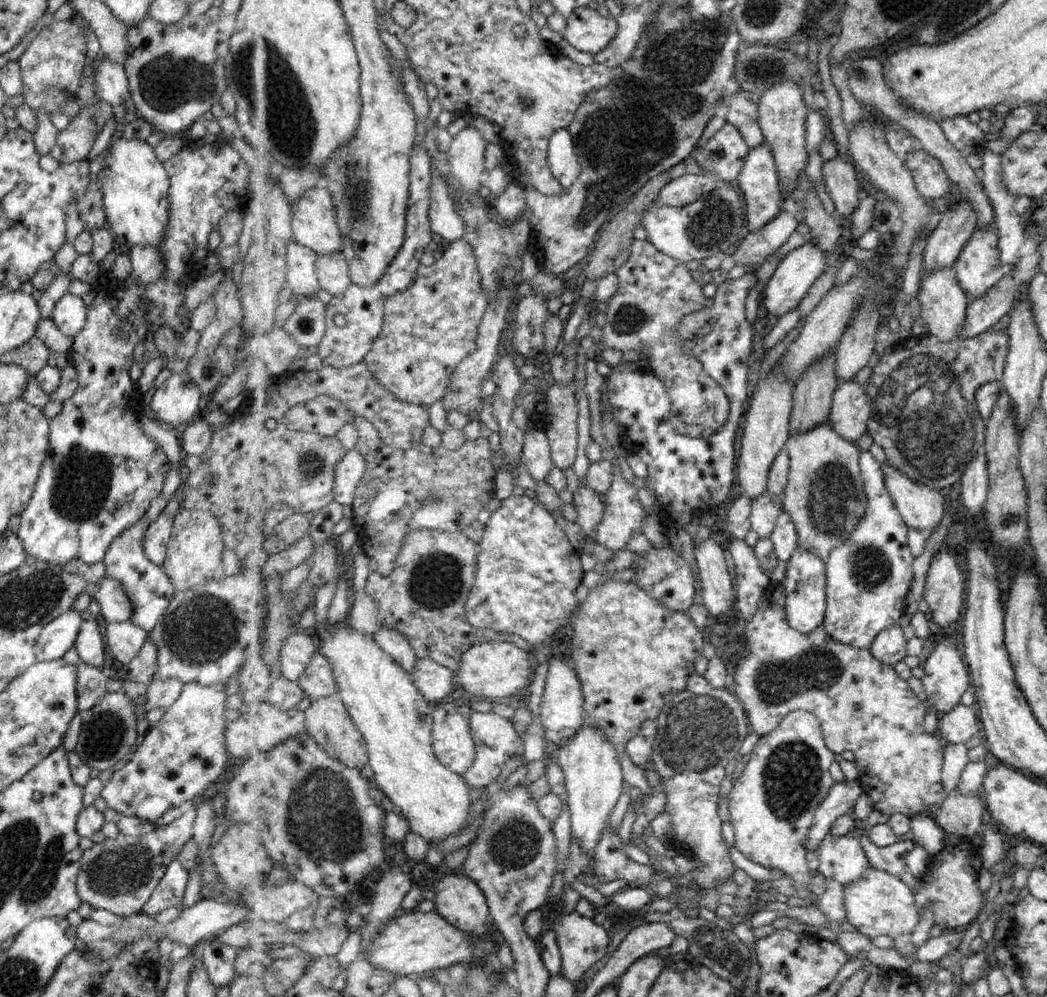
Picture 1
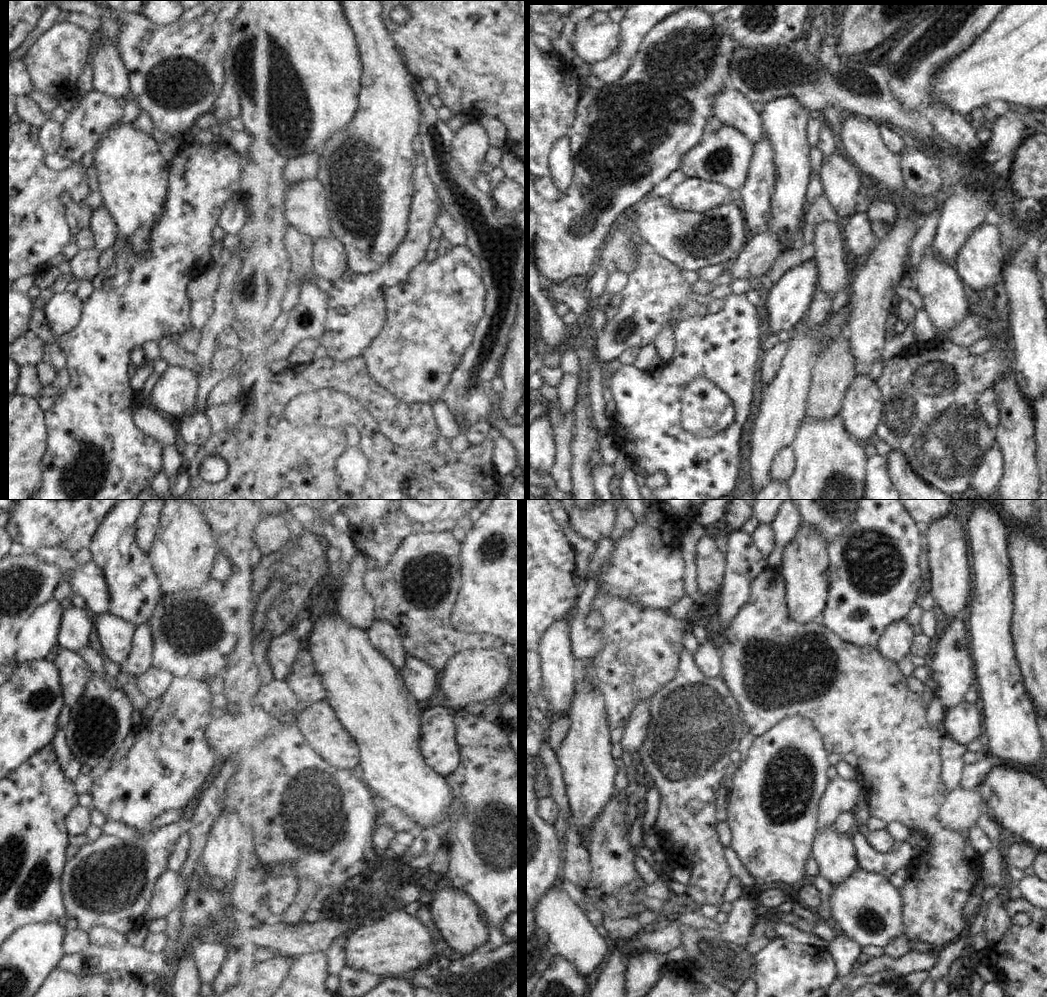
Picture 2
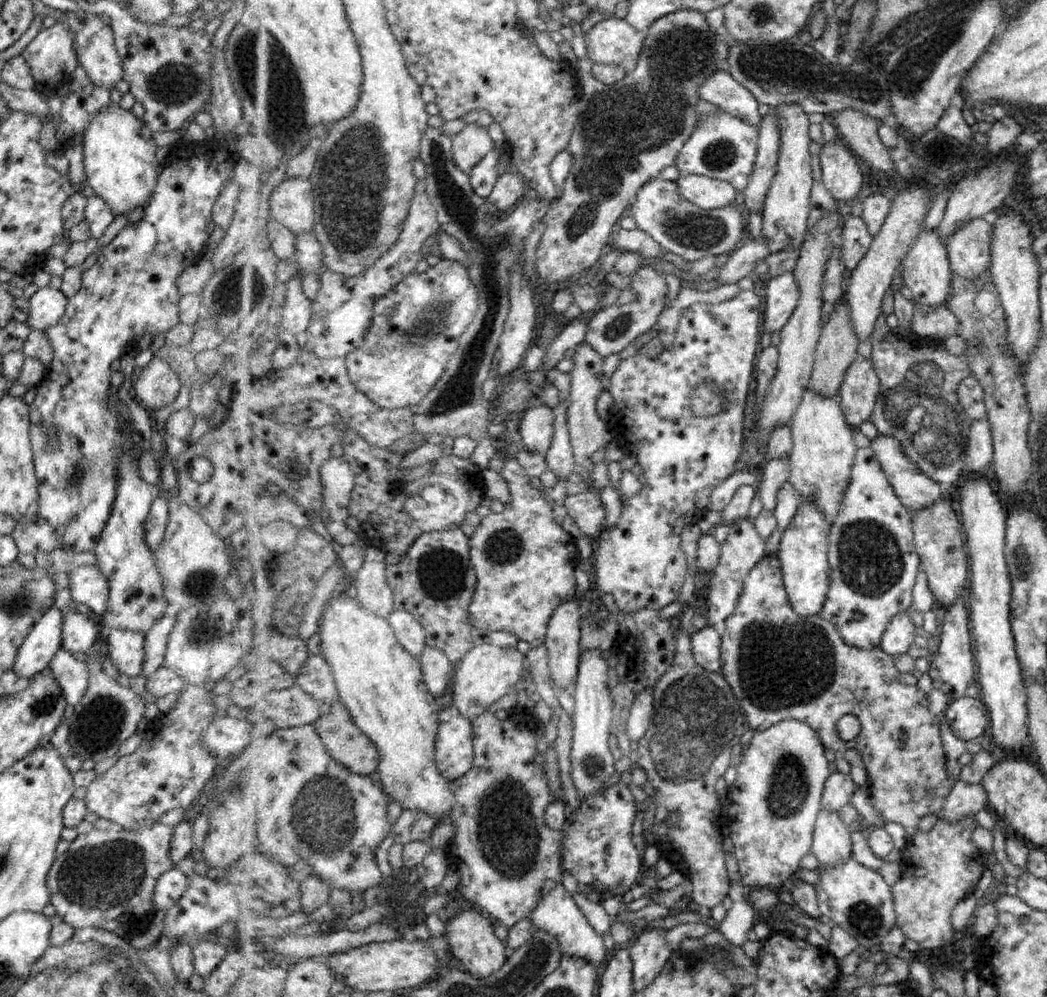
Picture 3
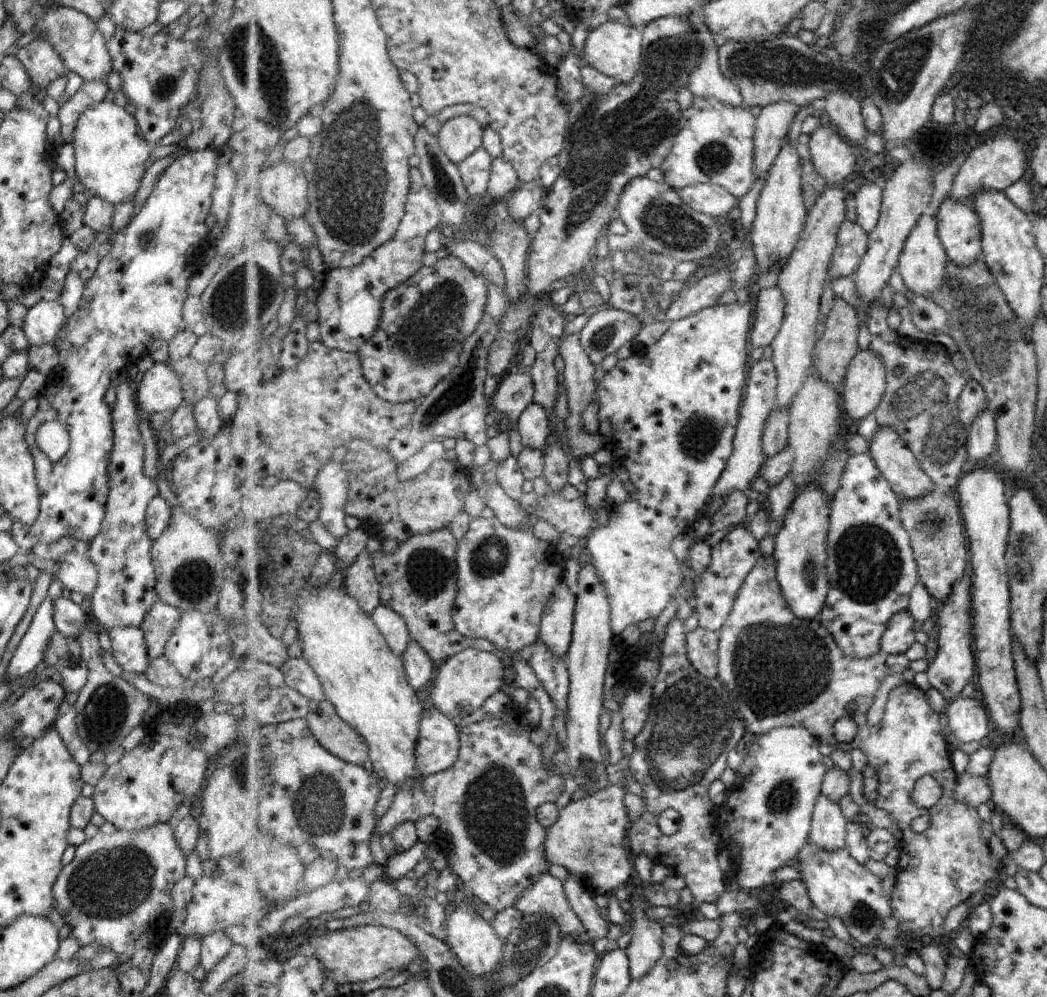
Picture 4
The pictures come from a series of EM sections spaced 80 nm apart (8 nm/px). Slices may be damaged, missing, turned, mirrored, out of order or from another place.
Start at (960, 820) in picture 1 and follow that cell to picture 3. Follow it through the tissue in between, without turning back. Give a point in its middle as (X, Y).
(964, 800)

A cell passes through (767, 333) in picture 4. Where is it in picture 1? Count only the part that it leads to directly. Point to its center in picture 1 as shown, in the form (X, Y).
(793, 277)

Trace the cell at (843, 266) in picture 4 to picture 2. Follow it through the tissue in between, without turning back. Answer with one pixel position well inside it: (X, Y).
(860, 239)

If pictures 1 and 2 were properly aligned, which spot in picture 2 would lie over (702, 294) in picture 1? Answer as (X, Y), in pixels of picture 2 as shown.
(710, 301)

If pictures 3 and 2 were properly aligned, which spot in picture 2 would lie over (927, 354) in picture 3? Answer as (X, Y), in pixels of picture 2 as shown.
(936, 361)

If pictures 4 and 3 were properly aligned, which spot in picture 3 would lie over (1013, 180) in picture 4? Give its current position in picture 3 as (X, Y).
(1018, 187)

